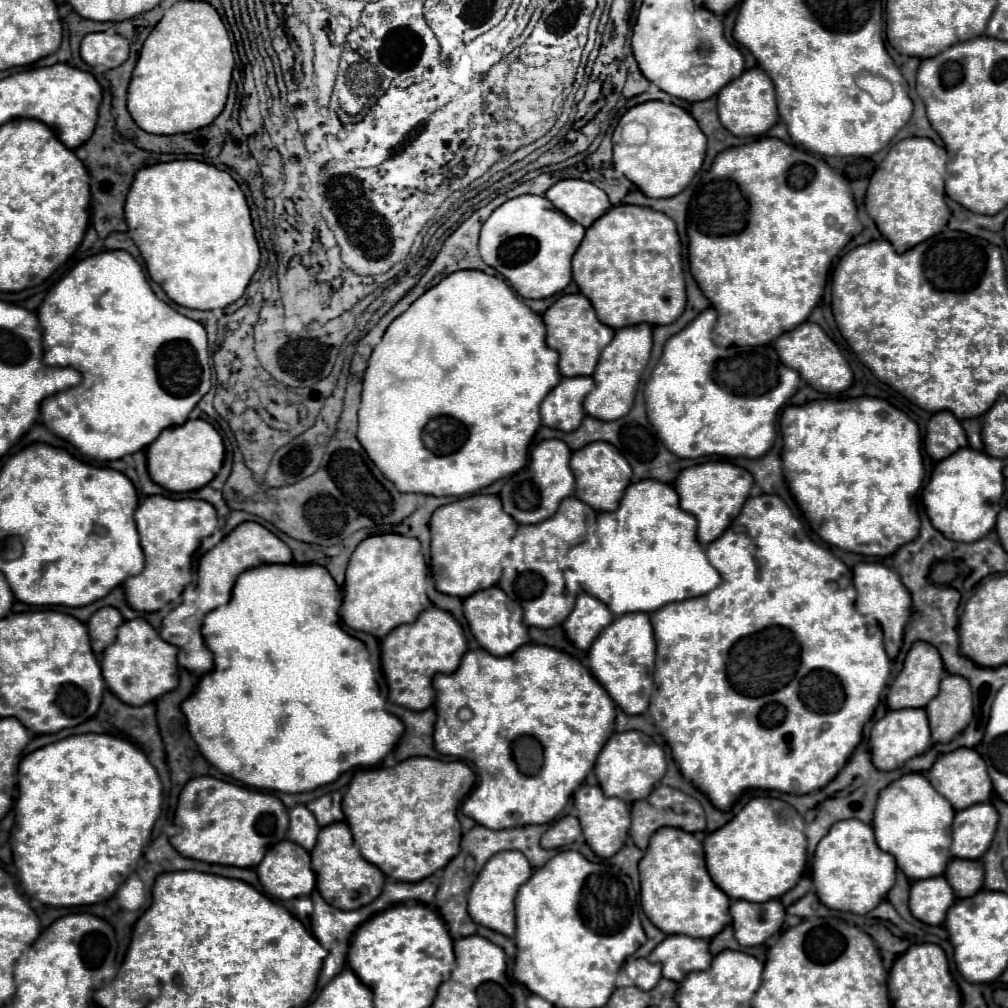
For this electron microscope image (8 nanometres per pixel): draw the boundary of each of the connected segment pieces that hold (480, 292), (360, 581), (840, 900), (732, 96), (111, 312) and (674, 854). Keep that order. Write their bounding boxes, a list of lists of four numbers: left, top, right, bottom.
[[356,270,558,496],[340,534,432,638],[812,818,896,914],[718,68,778,136],[38,250,212,460],[638,828,730,940]]

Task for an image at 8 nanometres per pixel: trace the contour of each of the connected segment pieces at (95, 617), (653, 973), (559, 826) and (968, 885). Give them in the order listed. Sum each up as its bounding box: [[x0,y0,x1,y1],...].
[[86,606,124,654],[616,958,662,990],[540,816,582,848],[946,858,984,898]]

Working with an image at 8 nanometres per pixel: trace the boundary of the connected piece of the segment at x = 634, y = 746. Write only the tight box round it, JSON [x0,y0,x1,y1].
[594,730,666,804]

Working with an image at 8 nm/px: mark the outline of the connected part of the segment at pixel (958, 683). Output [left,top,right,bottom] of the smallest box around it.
[926,674,974,742]

